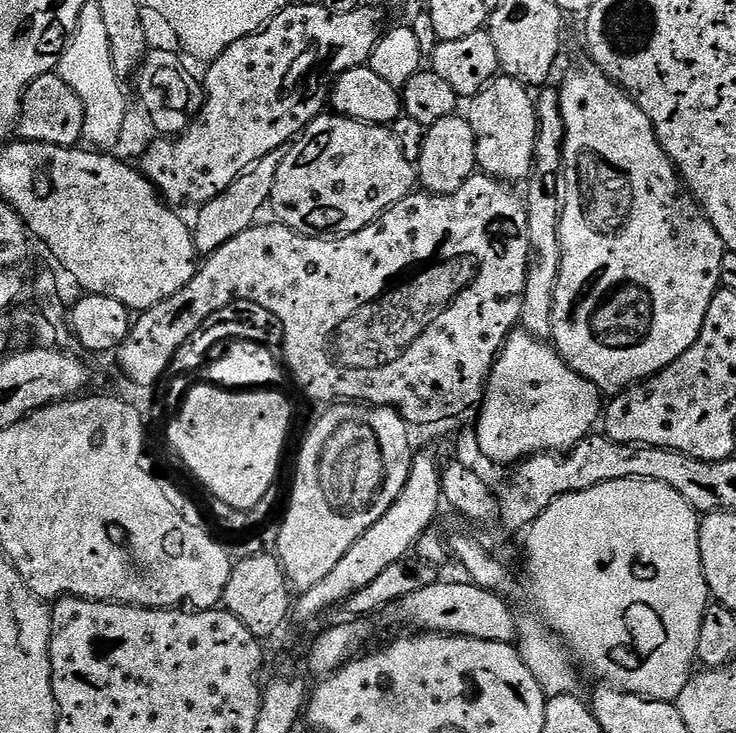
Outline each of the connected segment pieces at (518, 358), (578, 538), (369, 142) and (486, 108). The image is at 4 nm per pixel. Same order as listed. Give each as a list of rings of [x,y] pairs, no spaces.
[[[513,330],[508,335],[508,340],[504,343],[504,347],[500,349],[499,356],[496,357],[492,363],[492,370],[488,374],[488,383],[484,385],[484,397],[478,405],[478,413],[480,417],[476,420],[476,429],[474,435],[476,437],[476,444],[485,461],[493,460],[496,464],[512,464],[523,462],[530,456],[535,456],[538,452],[566,452],[568,449],[573,448],[578,442],[582,442],[587,436],[593,435],[595,426],[597,427],[598,421],[602,416],[602,393],[598,386],[594,386],[594,382],[590,382],[586,378],[579,376],[575,370],[572,369],[564,359],[560,357],[560,353],[556,351],[551,343],[543,340],[536,339],[531,336],[529,332],[523,330]]]
[[[615,480],[614,482],[602,482],[598,486],[594,486],[590,490],[578,490],[574,494],[566,494],[559,496],[557,500],[552,500],[550,506],[546,506],[546,510],[537,518],[534,523],[527,529],[528,541],[525,542],[524,548],[528,551],[528,568],[532,571],[532,576],[536,579],[536,592],[540,595],[540,608],[544,611],[544,616],[548,619],[548,624],[554,631],[560,632],[560,636],[601,676],[601,681],[607,682],[609,685],[615,686],[626,692],[637,692],[639,696],[649,696],[652,700],[666,700],[674,702],[682,694],[682,690],[686,686],[686,682],[691,680],[694,675],[694,667],[697,663],[698,636],[699,628],[702,626],[702,620],[705,612],[710,605],[710,593],[706,582],[704,581],[704,571],[702,570],[702,558],[700,557],[700,547],[698,546],[698,534],[700,533],[701,517],[696,509],[690,506],[690,502],[686,502],[686,498],[682,498],[682,494],[678,494],[678,490],[674,490],[670,486],[666,486],[657,480]]]
[[[322,114],[309,124],[299,136],[296,137],[294,143],[286,151],[285,158],[282,160],[281,166],[278,168],[277,178],[274,180],[274,188],[270,201],[270,208],[276,211],[275,219],[286,225],[288,228],[300,232],[304,236],[349,236],[358,230],[365,228],[370,222],[374,222],[382,213],[388,211],[397,204],[402,198],[412,195],[418,184],[418,172],[408,159],[409,153],[396,139],[395,131],[389,130],[387,127],[378,124],[364,124],[361,120],[352,120],[349,116],[339,114]]]
[[[500,74],[478,95],[471,97],[466,119],[476,135],[476,162],[481,173],[505,182],[524,182],[532,175],[536,100],[528,92],[531,91],[525,85]]]

